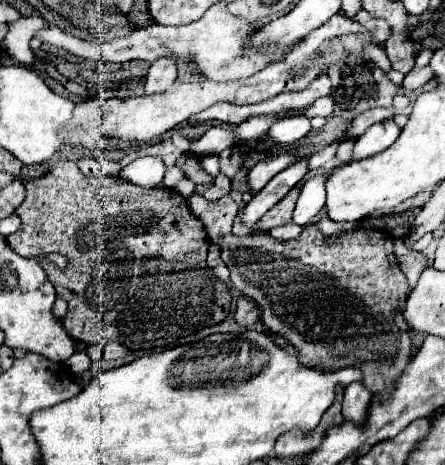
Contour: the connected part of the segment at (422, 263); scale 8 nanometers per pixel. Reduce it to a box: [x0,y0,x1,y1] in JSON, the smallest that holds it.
[395,239,429,289]

